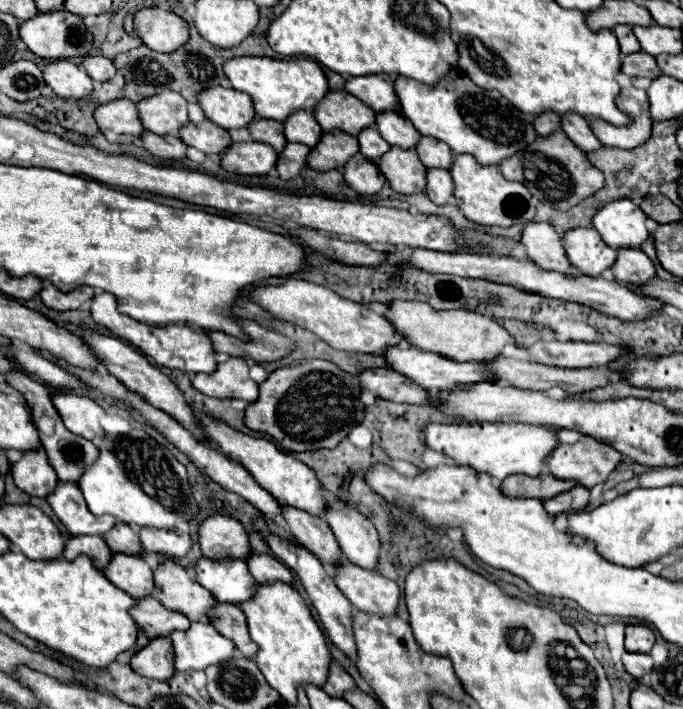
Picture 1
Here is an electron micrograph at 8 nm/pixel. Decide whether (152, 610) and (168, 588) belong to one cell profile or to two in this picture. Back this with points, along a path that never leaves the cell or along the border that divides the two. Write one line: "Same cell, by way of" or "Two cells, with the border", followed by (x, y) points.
Two cells, with the border (153, 595), (166, 609), (183, 613), (191, 622)

